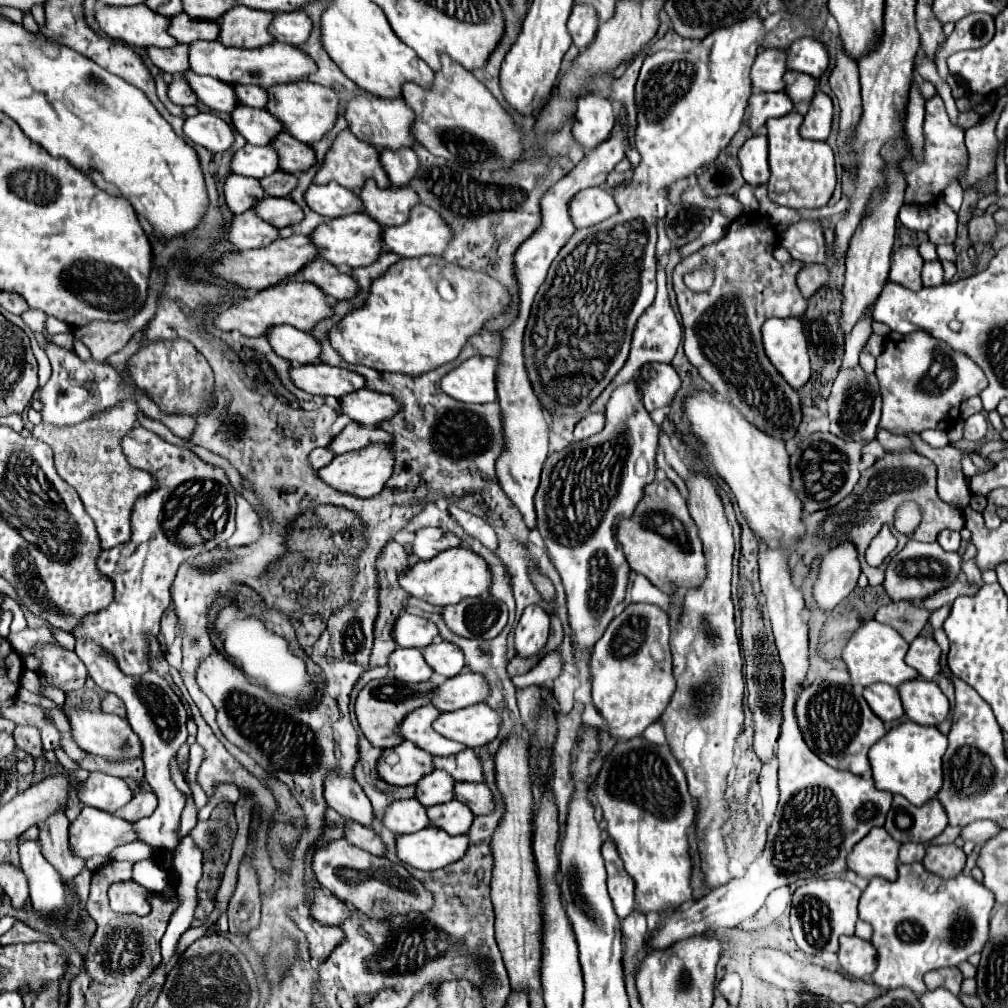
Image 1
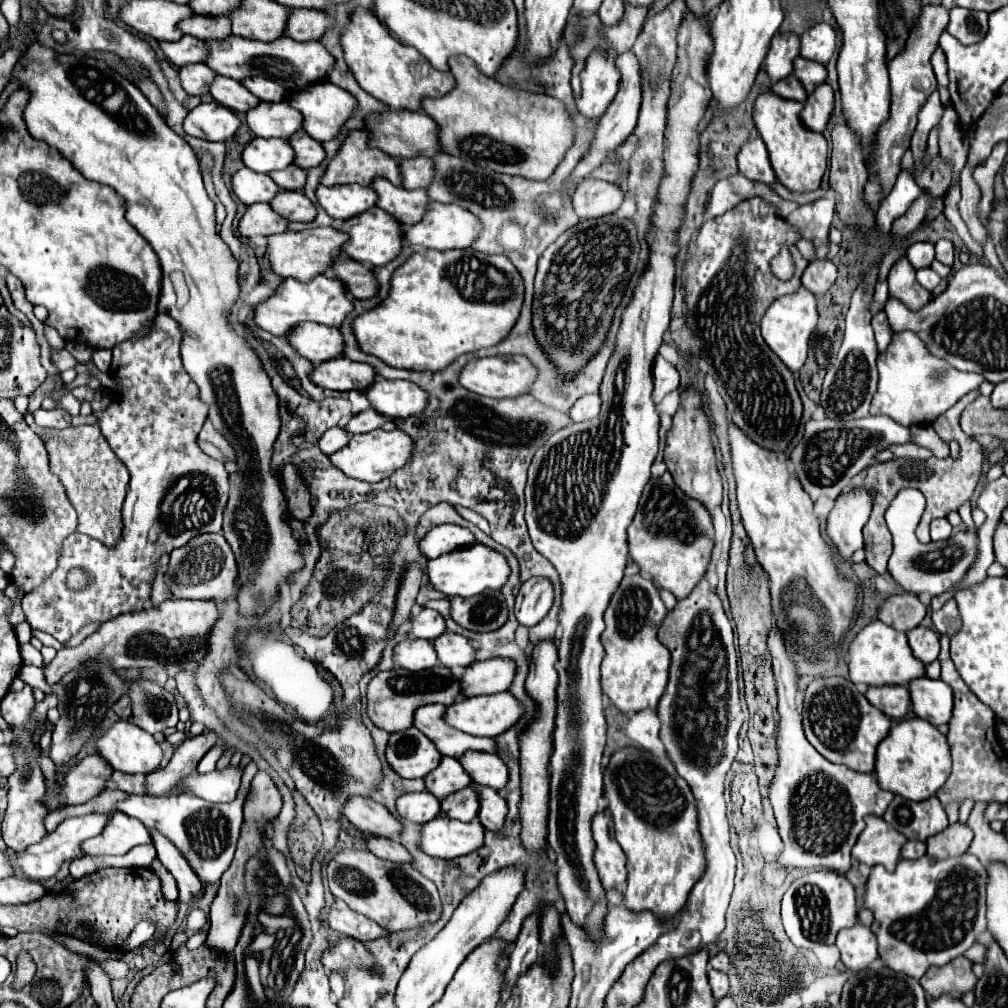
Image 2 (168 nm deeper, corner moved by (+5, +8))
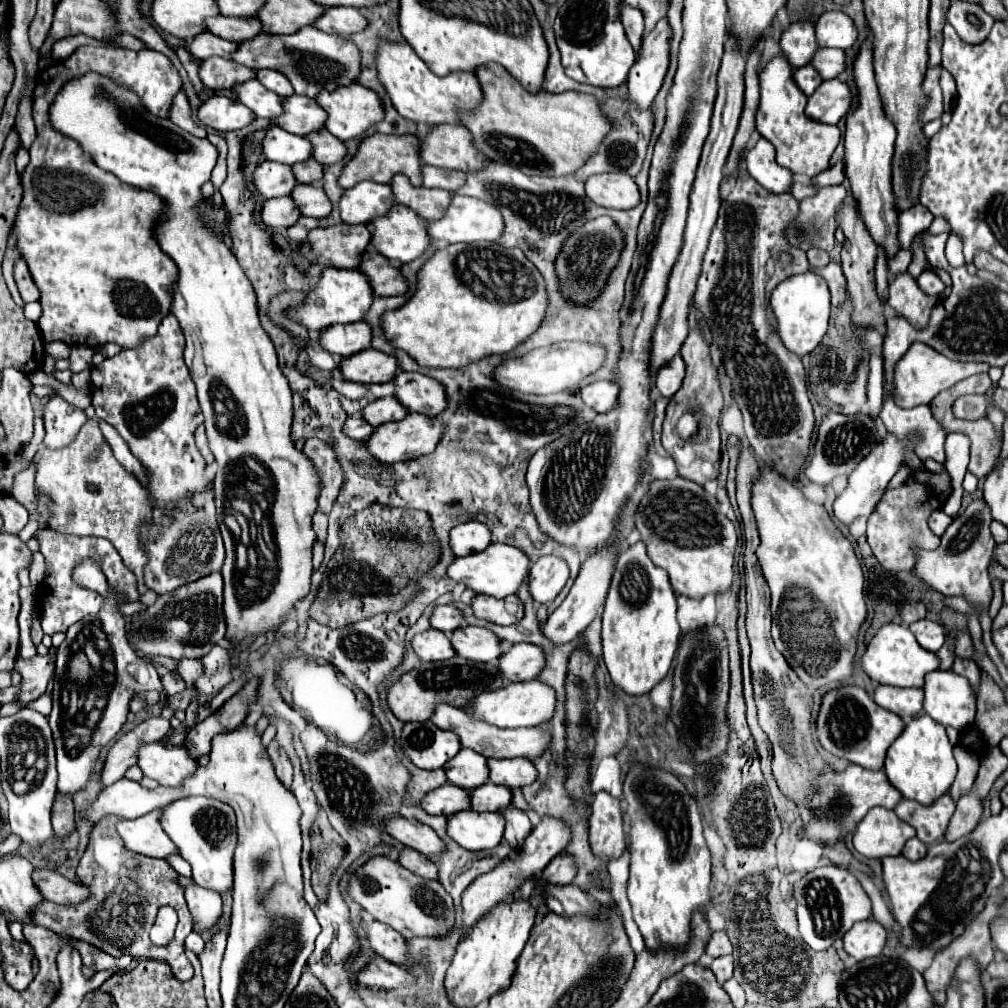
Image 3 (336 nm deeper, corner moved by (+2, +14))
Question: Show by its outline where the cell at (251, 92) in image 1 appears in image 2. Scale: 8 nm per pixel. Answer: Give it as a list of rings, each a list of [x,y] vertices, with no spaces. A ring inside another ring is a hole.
[[[247,77],[243,79],[243,85],[257,95],[261,101],[271,101],[271,103],[279,103],[287,97],[287,91],[275,83],[273,79],[263,79],[263,77]]]

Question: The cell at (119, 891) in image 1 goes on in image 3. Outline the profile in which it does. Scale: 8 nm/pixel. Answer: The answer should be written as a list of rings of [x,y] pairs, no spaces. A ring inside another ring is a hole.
[[[106,817],[98,825],[94,825],[94,829],[90,833],[90,843],[78,863],[78,869],[76,869],[78,883],[84,885],[90,891],[90,895],[74,907],[72,905],[56,905],[52,901],[42,901],[30,913],[30,923],[46,927],[62,937],[66,935],[72,939],[86,941],[86,943],[110,953],[112,957],[132,955],[132,957],[148,957],[148,959],[168,961],[174,977],[178,977],[180,981],[188,981],[192,977],[192,965],[184,955],[184,939],[192,931],[194,921],[190,917],[190,911],[186,909],[184,889],[176,883],[178,873],[164,859],[154,859],[154,857],[126,851],[122,845],[122,839],[118,837],[118,833],[114,829],[116,823],[118,823],[116,817]],[[124,885],[138,885],[138,895],[142,899],[138,909],[142,909],[142,921],[140,921],[140,911],[138,911],[138,917],[134,913],[130,913],[134,901],[124,897],[128,893],[124,889]],[[164,905],[170,905],[176,909],[178,927],[176,927],[176,933],[174,933],[174,939],[170,941],[170,945],[156,947],[150,941],[150,927],[154,925],[158,909]],[[136,921],[142,925],[144,933],[122,933],[122,931],[136,931],[136,927],[132,927],[132,925],[136,925]]]

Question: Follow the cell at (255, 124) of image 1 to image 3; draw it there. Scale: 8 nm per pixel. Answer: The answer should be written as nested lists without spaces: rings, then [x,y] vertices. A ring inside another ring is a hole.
[[[290,95],[284,99],[284,113],[272,119],[272,125],[278,125],[294,135],[308,135],[324,127],[326,111],[322,111],[314,99]]]

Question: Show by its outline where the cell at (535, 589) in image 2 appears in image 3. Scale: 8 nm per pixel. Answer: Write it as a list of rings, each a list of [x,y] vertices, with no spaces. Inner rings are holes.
[[[554,555],[540,557],[536,563],[532,563],[530,575],[528,575],[528,591],[536,603],[550,603],[558,597],[562,587],[568,581],[568,565]]]

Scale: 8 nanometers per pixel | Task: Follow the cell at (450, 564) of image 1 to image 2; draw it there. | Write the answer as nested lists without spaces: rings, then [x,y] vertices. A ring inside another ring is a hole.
[[[475,543],[471,547],[465,547],[465,549],[451,551],[447,555],[441,555],[441,557],[429,561],[431,585],[445,595],[473,597],[473,595],[483,593],[485,589],[499,591],[507,583],[509,573],[511,573],[511,567],[509,567],[507,559],[499,551],[495,551],[491,547],[485,547],[485,545],[479,545],[479,543]]]

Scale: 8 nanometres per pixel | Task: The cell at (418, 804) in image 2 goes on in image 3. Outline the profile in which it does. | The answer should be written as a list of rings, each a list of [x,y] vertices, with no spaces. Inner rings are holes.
[[[446,783],[446,785],[430,791],[426,795],[426,799],[422,799],[422,809],[432,815],[452,815],[456,811],[470,807],[466,793],[468,793],[466,789]]]

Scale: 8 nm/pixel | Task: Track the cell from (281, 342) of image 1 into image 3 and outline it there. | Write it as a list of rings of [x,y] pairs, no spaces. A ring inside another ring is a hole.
[[[366,321],[346,323],[346,325],[330,325],[318,333],[318,341],[322,349],[328,353],[336,353],[342,357],[350,357],[370,345],[370,325]]]

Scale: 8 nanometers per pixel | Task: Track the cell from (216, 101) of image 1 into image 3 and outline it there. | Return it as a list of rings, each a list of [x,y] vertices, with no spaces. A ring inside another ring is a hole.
[[[250,79],[244,83],[236,83],[232,87],[236,99],[254,111],[256,117],[272,119],[282,113],[282,97],[270,93],[258,79]]]

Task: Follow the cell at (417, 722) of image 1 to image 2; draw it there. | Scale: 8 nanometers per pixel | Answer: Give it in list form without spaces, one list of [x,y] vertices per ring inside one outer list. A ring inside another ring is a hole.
[[[423,705],[415,711],[415,727],[423,731],[443,755],[461,757],[465,751],[483,751],[483,753],[497,753],[497,743],[493,737],[471,737],[455,727],[447,725],[443,705]]]

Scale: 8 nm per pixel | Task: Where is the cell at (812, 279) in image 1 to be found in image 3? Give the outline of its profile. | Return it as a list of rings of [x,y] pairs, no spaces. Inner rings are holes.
[[[830,261],[826,267],[810,267],[810,271],[818,273],[828,283],[828,289],[832,295],[832,305],[840,305],[846,297],[846,277],[842,273],[840,263]]]

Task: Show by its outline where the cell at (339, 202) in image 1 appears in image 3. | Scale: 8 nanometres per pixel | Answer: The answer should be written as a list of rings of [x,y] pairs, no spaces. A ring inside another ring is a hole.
[[[362,181],[352,189],[346,189],[338,209],[340,217],[348,225],[370,223],[374,217],[384,215],[394,205],[394,195],[390,185]]]

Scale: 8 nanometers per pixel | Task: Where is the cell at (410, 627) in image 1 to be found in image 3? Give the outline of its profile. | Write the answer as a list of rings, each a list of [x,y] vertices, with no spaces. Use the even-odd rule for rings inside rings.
[[[450,603],[450,605],[436,605],[430,615],[430,625],[442,633],[452,633],[458,629],[462,621],[462,613]]]

